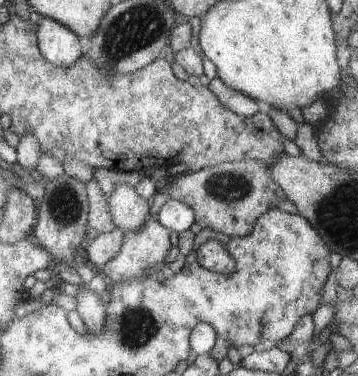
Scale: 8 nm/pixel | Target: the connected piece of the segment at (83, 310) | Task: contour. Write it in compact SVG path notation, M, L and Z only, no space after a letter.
M91 290L79 291L73 296L77 299L76 312L84 326L94 335L104 330L105 297L99 296Z

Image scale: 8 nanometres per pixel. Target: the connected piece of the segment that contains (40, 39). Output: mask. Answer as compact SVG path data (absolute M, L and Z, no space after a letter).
M49 17L37 21L36 41L41 54L60 67L74 63L85 51L79 45L76 33Z

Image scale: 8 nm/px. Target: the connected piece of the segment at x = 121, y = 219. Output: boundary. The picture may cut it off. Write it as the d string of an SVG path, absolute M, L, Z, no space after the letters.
M120 184L108 196L106 203L115 227L136 231L148 215L150 200L141 198L129 185Z

